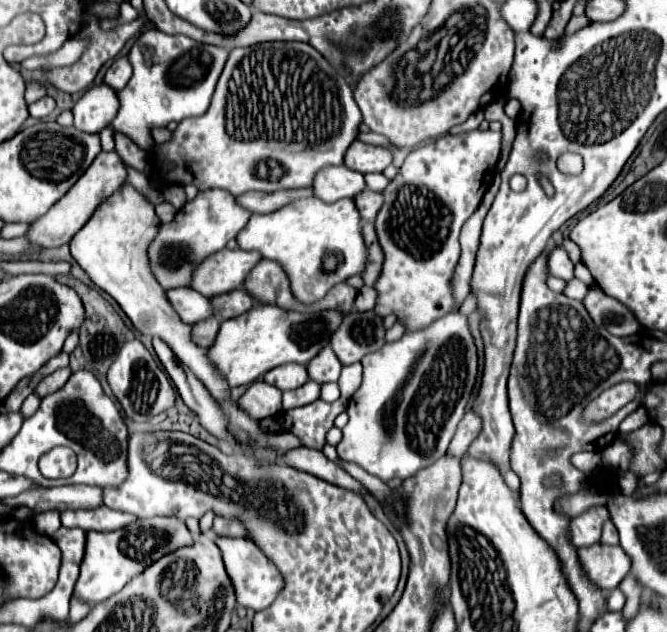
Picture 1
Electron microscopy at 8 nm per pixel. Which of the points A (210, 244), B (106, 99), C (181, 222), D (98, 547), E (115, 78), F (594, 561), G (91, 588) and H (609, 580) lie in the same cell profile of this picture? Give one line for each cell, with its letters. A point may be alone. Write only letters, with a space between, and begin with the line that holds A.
A C
B
D G
E
F H

